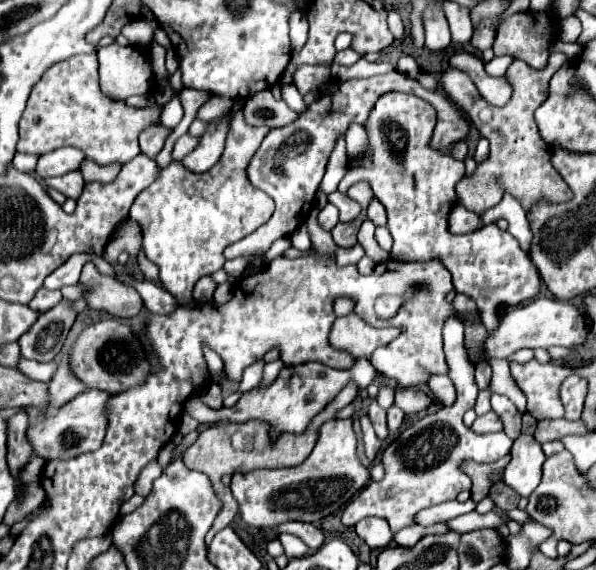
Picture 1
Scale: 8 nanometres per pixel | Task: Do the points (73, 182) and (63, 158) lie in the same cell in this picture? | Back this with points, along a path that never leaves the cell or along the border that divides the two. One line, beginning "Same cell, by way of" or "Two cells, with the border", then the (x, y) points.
Two cells, with the border (41, 180), (48, 177), (64, 176), (69, 172), (80, 171)

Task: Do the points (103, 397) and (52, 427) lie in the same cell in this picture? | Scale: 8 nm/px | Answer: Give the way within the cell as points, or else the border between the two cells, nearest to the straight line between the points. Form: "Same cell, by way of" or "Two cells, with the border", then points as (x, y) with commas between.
Same cell, by way of (64, 420)

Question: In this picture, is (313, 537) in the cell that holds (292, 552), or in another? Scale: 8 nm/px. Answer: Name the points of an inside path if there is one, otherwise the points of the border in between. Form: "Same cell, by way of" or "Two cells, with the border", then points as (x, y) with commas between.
Two cells, with the border (277, 536), (281, 535), (282, 533), (294, 534), (295, 536), (301, 538), (301, 540), (303, 540), (303, 542), (307, 546), (309, 546), (310, 550)

